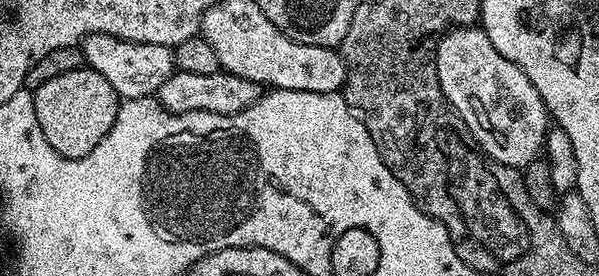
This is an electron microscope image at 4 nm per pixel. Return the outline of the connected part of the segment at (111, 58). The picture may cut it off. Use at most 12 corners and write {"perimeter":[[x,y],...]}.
{"perimeter":[[91,34],[88,69],[118,99],[148,98],[174,74],[159,44]]}

